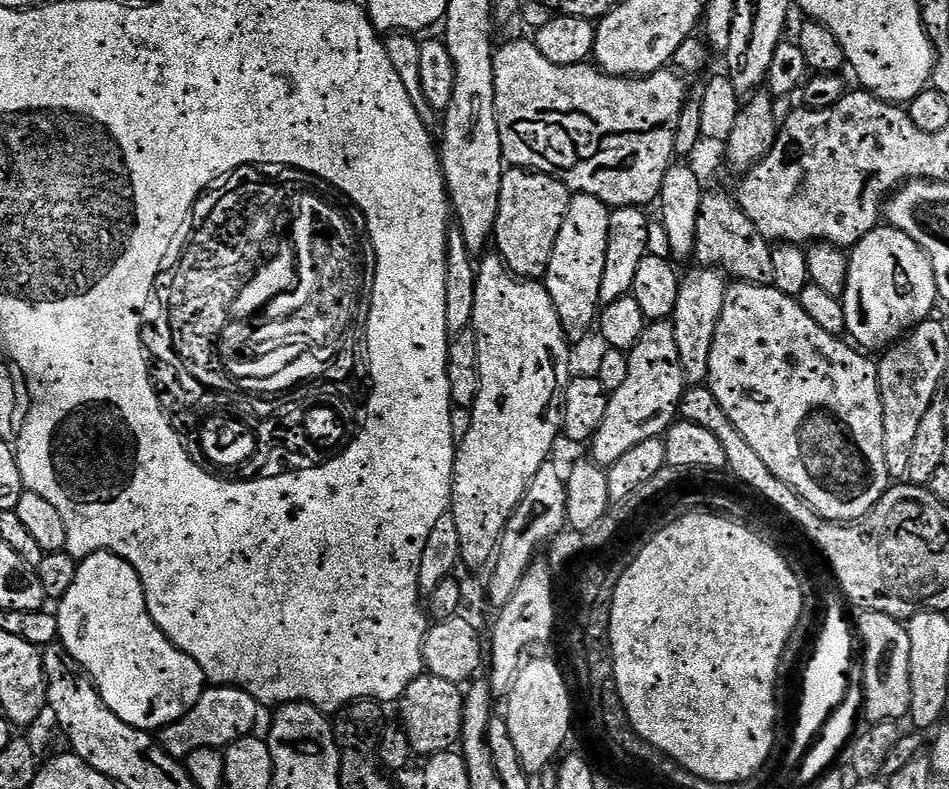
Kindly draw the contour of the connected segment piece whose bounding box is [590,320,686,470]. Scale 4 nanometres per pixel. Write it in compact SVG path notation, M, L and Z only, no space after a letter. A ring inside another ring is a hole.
M668 320L649 323L627 357L626 382L622 382L622 386L609 395L602 426L598 426L590 441L592 463L599 464L605 470L618 462L622 454L638 446L638 442L663 437L676 423L680 399L686 391L684 375L678 362L678 348L674 342L674 330Z

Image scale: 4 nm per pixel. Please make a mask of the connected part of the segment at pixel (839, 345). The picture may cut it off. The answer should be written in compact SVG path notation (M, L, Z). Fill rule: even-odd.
M736 282L733 283L724 294L722 318L718 318L718 330L714 330L714 346L710 346L710 370L708 371L708 378L706 381L706 386L714 394L714 398L718 398L718 406L722 406L726 418L730 418L730 422L734 422L734 430L738 430L738 434L742 434L742 438L746 438L750 450L754 450L754 454L758 454L758 458L762 458L762 462L766 462L766 466L770 466L770 474L774 474L779 480L786 482L786 486L790 486L794 489L797 496L799 496L804 503L810 505L823 520L830 520L833 522L855 522L857 520L863 520L864 517L867 516L868 511L884 497L884 493L887 492L890 487L890 477L886 470L886 454L882 454L882 398L880 397L880 387L878 386L878 378L876 377L877 365L873 363L873 361L871 364L866 357L859 356L859 354L864 354L857 351L851 343L848 343L848 345L843 344L844 342L845 341L841 339L841 337L826 334L826 330L822 330L822 328L810 318L810 314L806 314L806 310L802 310L799 299L786 296L777 288L771 286Z

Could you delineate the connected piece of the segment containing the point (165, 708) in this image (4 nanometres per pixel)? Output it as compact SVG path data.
M95 552L79 561L74 586L70 586L70 590L66 590L64 597L58 601L58 608L58 640L63 651L83 669L104 699L104 705L122 718L122 722L135 728L159 730L181 720L198 702L206 687L202 666L173 646L153 622L146 606L142 582L130 562L118 558L113 552Z

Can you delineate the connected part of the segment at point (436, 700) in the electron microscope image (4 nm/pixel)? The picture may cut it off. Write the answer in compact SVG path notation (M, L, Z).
M427 674L414 678L414 682L406 686L404 695L398 701L400 707L398 720L406 738L410 738L410 746L417 757L427 758L439 752L450 752L461 743L464 697L461 685L446 682L446 678Z

